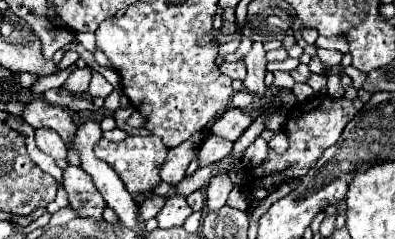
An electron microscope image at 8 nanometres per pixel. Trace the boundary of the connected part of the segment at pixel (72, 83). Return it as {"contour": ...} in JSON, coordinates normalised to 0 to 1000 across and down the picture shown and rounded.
{"contour":[[[218,276],[218,285],[192,285],[182,310],[177,310],[177,326],[162,343],[162,368],[177,385],[177,393],[187,393],[187,402],[197,402],[197,393],[213,393],[218,377],[223,377],[223,351],[228,351],[228,285]]]}

